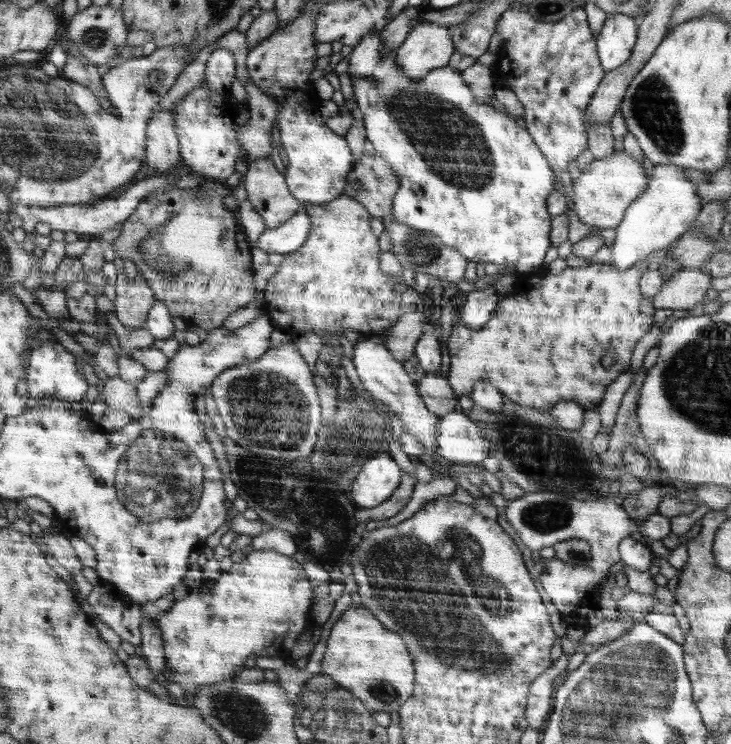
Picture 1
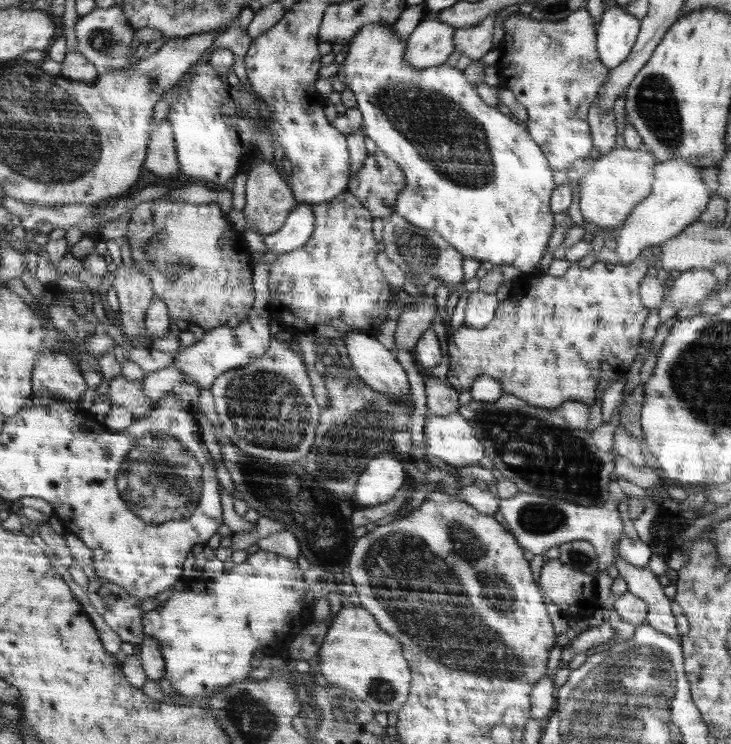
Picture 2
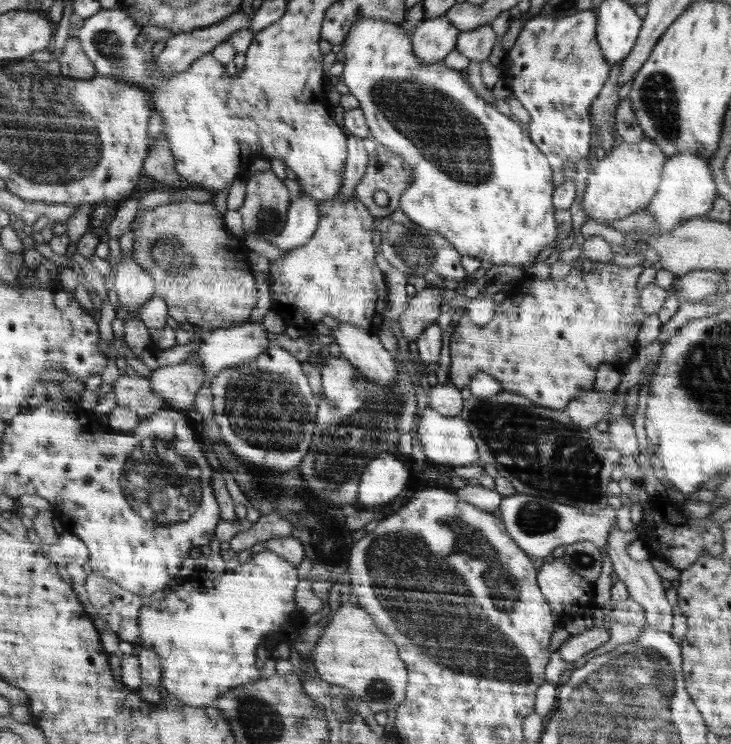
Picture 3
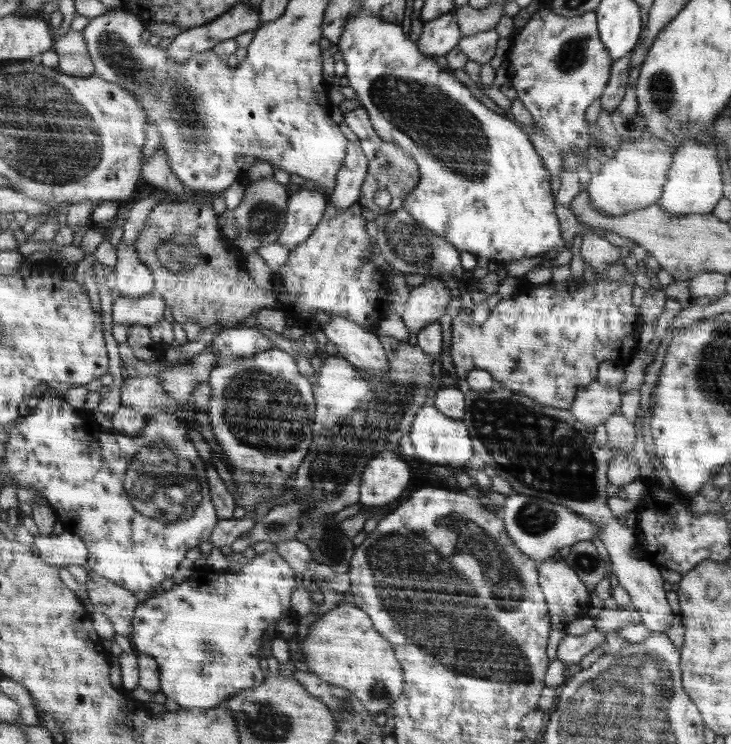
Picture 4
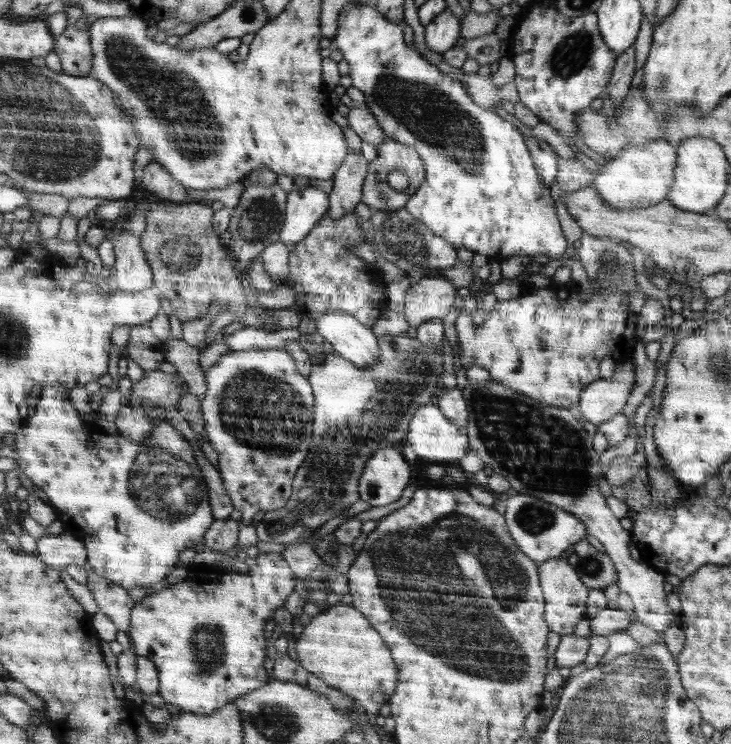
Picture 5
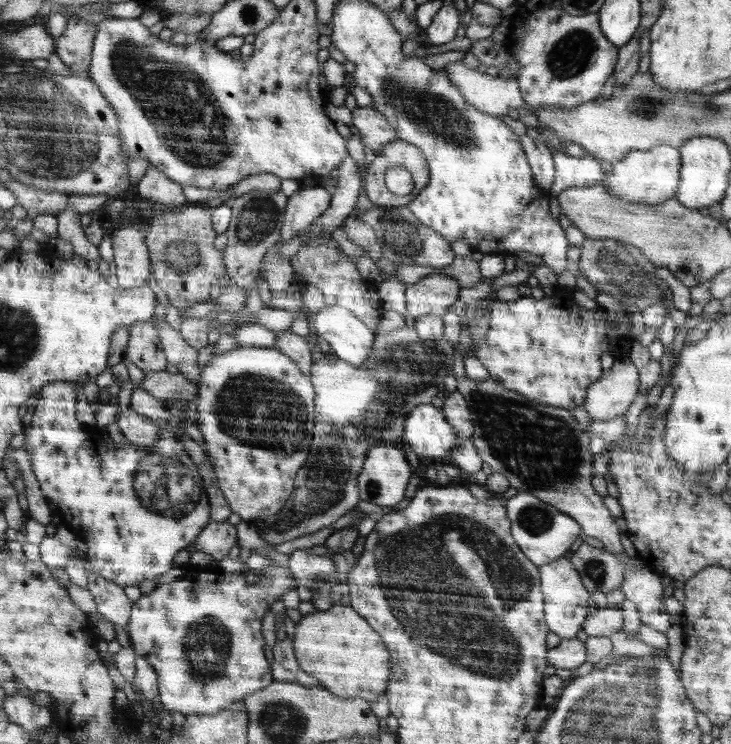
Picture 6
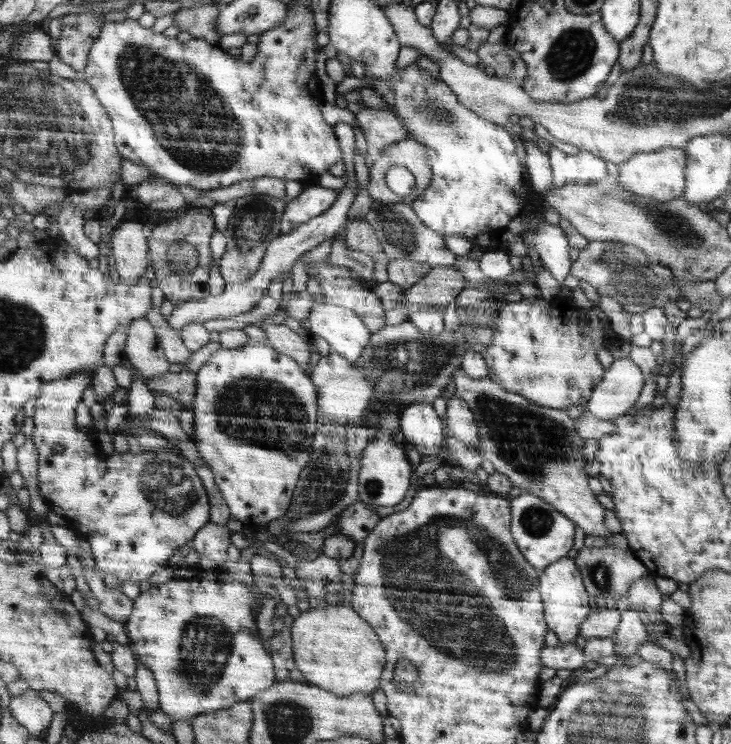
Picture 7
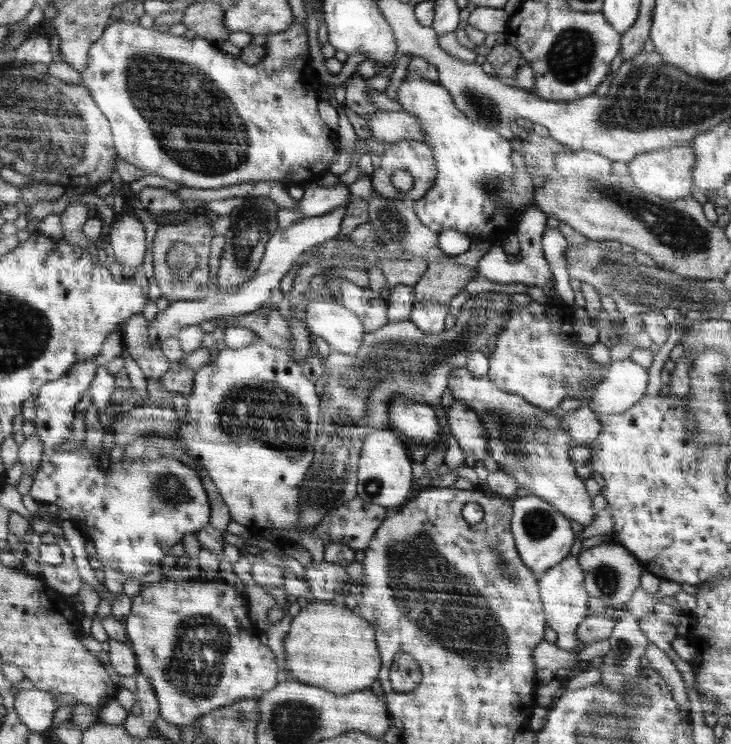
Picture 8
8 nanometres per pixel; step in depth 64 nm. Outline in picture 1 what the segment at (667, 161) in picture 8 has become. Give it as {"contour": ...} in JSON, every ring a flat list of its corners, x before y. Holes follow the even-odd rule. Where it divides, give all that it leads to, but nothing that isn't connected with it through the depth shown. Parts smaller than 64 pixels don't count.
{"contour":[[623,150,615,151,610,156,606,156,606,158,594,159,590,165,585,166,580,177,571,185,572,193,574,194,571,196,570,204,578,220,582,224,593,226,596,229,616,229,616,226,619,226,620,221,625,217,628,208,638,198,642,197,644,190,647,189,649,180,643,166,643,162,646,162,646,160,643,156,643,159,638,161,638,159]]}

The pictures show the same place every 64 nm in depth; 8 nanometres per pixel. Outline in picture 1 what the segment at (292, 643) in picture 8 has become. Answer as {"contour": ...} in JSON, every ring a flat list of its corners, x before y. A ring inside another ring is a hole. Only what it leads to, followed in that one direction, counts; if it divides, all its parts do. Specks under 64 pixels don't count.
{"contour":[[352,606,333,626,322,660,322,674,330,676,338,687,348,690,356,699,362,700,371,712,399,711,404,701,412,697,415,686,414,660,400,638,400,634,386,630,384,624,378,622,378,618,372,614,372,611,364,606,362,608]]}

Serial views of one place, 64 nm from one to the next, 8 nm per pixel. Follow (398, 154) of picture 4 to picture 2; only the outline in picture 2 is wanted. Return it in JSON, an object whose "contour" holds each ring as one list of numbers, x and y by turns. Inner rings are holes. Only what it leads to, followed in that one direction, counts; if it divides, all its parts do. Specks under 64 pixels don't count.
{"contour":[[376,149,375,154,367,155,364,159,364,165,362,166,359,174,356,174,354,178,351,178,348,191,353,194,364,207,372,212,376,218,391,217,395,213,395,203,402,193,404,186,407,185,406,175,400,170,400,167,394,159,388,158,384,152,380,152]]}

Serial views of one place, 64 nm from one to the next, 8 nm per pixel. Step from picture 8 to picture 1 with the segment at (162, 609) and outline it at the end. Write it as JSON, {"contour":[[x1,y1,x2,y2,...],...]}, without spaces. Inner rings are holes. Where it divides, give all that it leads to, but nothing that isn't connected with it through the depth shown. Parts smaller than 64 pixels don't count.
{"contour":[[264,549,252,551,217,579,202,580,200,588,190,588,186,596,175,599,164,614,152,618,152,621,160,627,165,643,165,661,172,668,171,675,174,675,175,682,185,691,198,690,202,685,232,680,232,672,236,672,238,664,242,664,250,654,268,657,280,656,282,650,291,652,295,644,298,646,300,634,306,630,308,604,312,602,312,598,314,586,308,582,302,564,279,551]]}

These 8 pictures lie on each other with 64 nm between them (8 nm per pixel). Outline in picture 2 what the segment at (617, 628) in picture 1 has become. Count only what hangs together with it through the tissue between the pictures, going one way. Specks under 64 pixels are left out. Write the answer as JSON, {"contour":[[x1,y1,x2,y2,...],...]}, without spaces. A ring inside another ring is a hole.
{"contour":[[606,619,603,624,595,627,590,626,585,631,577,634,575,642,572,642,570,647,563,648,560,669,567,667,576,654,586,652,598,645,607,644,611,638,614,638,614,634,614,628]]}

